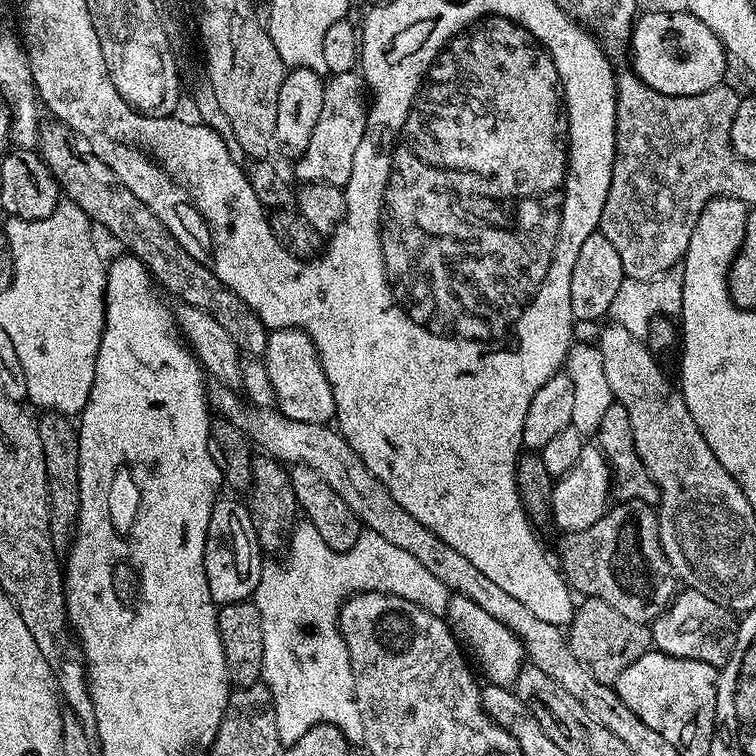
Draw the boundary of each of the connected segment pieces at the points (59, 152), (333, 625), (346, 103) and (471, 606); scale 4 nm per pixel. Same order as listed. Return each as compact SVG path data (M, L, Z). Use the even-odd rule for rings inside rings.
M52 118L40 125L40 143L38 155L44 159L44 165L52 171L52 176L63 195L71 203L88 215L93 225L105 228L125 253L136 256L148 271L148 275L165 293L177 296L183 305L198 310L206 310L218 321L230 338L240 347L241 353L252 358L263 357L268 341L269 329L263 322L214 275L207 264L198 262L196 258L174 236L170 230L147 206L90 150L90 142L76 135L76 131L68 124L61 124Z
M307 522L297 523L289 536L284 561L281 564L265 563L260 570L260 581L256 587L254 603L262 618L262 680L268 685L276 721L278 722L278 738L281 745L287 746L298 742L302 734L315 724L333 724L342 730L349 745L356 746L364 739L362 734L362 714L358 710L358 702L354 694L354 674L350 666L350 654L344 645L344 638L338 631L340 607L347 595L344 584L334 566L334 551L326 542L322 542L322 534L314 530Z
M359 71L346 74L331 74L327 77L322 98L322 115L318 118L318 126L314 126L314 135L310 138L310 146L299 153L296 164L296 176L300 182L343 186L347 184L354 166L354 150L358 150L358 142L362 142L362 134L366 130L369 105L366 103L366 85Z
M453 595L448 602L446 613L448 627L451 628L453 636L461 649L466 650L467 655L480 663L484 671L484 680L490 684L497 684L503 688L515 685L516 675L519 674L526 660L526 653L519 638L509 628L502 626L498 618L490 618L482 606L470 602L470 598Z

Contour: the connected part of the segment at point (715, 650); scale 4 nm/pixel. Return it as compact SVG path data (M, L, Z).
M685 587L677 591L672 603L651 621L650 627L655 651L664 652L674 658L686 658L722 666L736 645L738 620L729 609L706 598L706 594Z

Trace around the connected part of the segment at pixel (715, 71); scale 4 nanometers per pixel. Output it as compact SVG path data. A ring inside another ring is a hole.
M687 10L681 12L648 12L637 19L630 48L636 51L635 75L667 96L702 94L717 87L730 65L730 57L724 51L724 43L702 22Z

